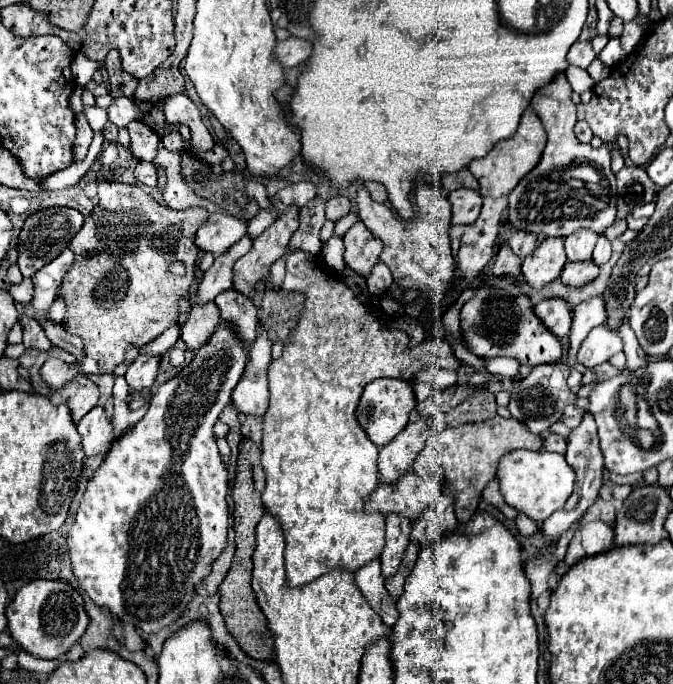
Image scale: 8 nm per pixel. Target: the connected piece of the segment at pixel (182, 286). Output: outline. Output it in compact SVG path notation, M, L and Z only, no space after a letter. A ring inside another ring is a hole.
M104 181L98 185L98 205L94 207L94 211L90 213L90 217L86 217L86 223L84 227L78 231L78 235L74 235L74 239L70 241L70 249L74 251L74 263L70 267L70 271L66 273L66 279L62 281L62 287L58 289L58 295L62 295L66 299L66 317L64 317L64 327L68 333L74 333L78 337L82 337L84 341L84 353L94 357L98 361L98 367L102 373L112 373L124 359L124 349L134 343L134 345L148 345L150 341L154 341L160 333L164 333L172 323L176 323L176 299L180 297L188 297L188 289L190 289L190 283L194 281L194 269L196 269L196 259L198 259L198 247L194 243L194 235L196 235L196 229L204 223L204 219L210 215L204 207L190 207L190 209L184 209L184 211L174 211L170 207L164 207L160 203L156 203L148 193L142 191L140 185L124 185L124 183L110 183L110 181ZM172 261L184 261L186 263L186 275L184 277L178 277L178 275L172 275L168 271L168 265Z

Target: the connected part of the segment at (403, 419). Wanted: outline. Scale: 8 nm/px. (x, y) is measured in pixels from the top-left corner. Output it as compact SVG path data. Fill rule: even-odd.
M378 379L366 387L362 393L360 405L358 405L358 423L368 433L370 441L378 447L384 447L388 441L392 441L410 421L410 411L416 407L416 395L412 391L412 385L402 379Z

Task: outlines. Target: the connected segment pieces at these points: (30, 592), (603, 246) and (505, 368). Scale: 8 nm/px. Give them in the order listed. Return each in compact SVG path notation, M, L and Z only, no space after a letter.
M36 579L26 583L6 607L6 617L8 631L18 647L42 659L56 659L68 653L72 645L86 633L86 627L90 623L80 591L66 581L54 579Z
M600 235L600 237L598 237L598 243L596 243L596 247L594 247L594 253L592 253L592 261L594 261L596 265L604 265L604 263L610 259L610 253L612 253L610 241L608 241L604 235Z
M494 357L494 359L482 359L484 361L484 371L498 375L498 377L518 377L518 367L520 363L514 359L506 357Z

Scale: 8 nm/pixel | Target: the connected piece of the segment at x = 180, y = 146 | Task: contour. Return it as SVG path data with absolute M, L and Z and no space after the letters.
M176 129L170 131L166 137L162 137L162 143L164 143L166 149L178 151L178 153L184 151L184 149L188 149L188 143L182 141L182 137L180 137L180 133Z

